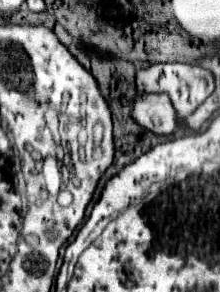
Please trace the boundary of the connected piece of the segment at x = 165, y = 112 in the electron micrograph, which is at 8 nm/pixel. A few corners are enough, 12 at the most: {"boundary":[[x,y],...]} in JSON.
{"boundary":[[164,95],[132,101],[132,117],[156,135],[176,129]]}

